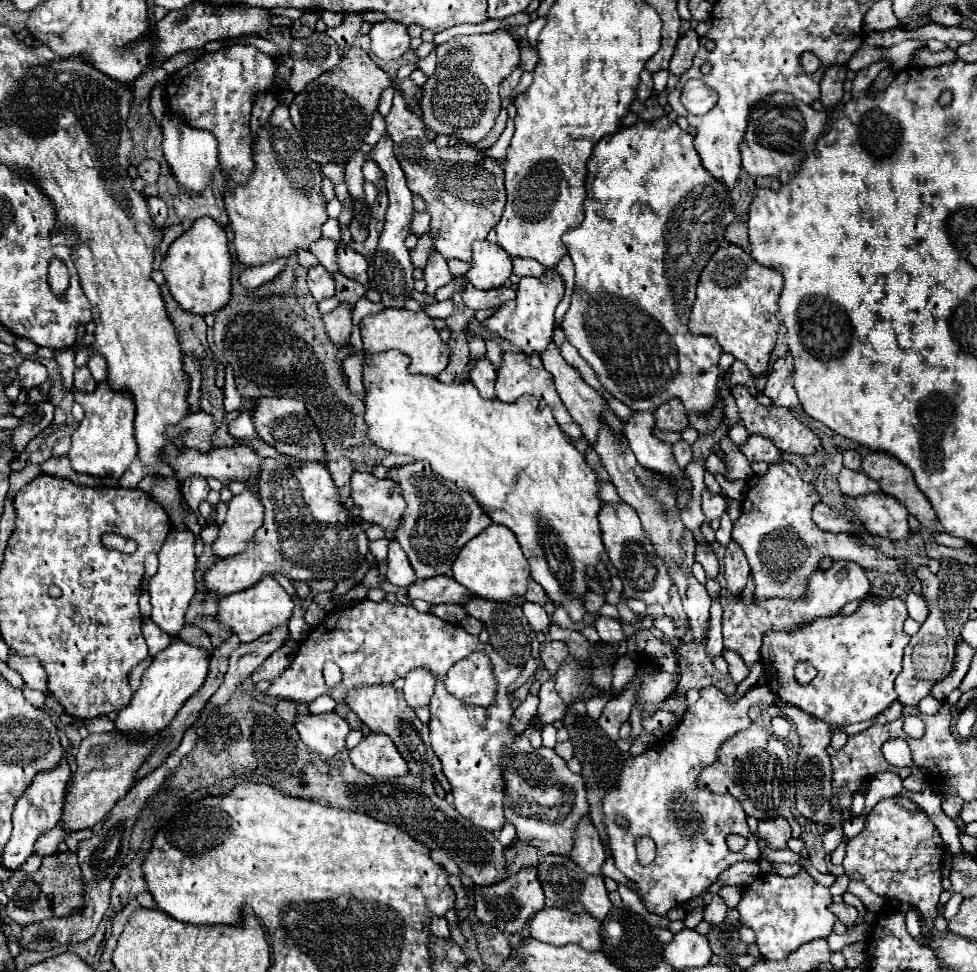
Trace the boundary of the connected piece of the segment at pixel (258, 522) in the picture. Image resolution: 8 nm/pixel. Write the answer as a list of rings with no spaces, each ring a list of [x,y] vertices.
[[[251,489],[235,495],[229,501],[225,523],[219,529],[219,537],[213,543],[213,553],[217,557],[231,557],[243,553],[249,541],[253,541],[255,531],[263,525],[265,509],[261,499]]]

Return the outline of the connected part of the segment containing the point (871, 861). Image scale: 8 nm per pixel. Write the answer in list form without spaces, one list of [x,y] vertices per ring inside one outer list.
[[[905,797],[879,801],[865,819],[865,829],[847,841],[843,869],[849,879],[865,883],[883,899],[897,899],[917,907],[927,921],[935,921],[941,887],[943,841],[927,813]]]

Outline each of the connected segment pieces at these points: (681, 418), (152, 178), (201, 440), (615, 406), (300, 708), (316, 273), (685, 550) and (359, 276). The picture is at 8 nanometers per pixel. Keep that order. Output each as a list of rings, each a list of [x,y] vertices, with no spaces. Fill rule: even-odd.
[[[677,399],[661,405],[661,409],[657,409],[653,415],[655,415],[657,429],[661,429],[661,431],[677,431],[677,433],[681,433],[687,427],[685,409],[683,409],[681,401],[677,401]]]
[[[145,159],[137,169],[139,169],[139,177],[143,177],[147,183],[157,183],[159,163],[155,159]]]
[[[205,411],[189,413],[177,427],[167,427],[169,435],[181,435],[185,431],[187,431],[185,435],[187,447],[193,447],[201,453],[213,451],[213,435],[217,433],[217,425],[211,413]]]
[[[603,388],[600,391],[603,398],[607,399],[610,409],[621,419],[621,421],[626,422],[630,419],[633,411],[627,407],[624,403],[615,399],[607,389]]]
[[[279,701],[275,709],[277,709],[279,717],[283,717],[285,721],[289,721],[289,725],[295,723],[295,717],[297,717],[297,715],[307,715],[307,713],[309,713],[309,707],[307,707],[307,705],[291,703],[291,701]]]
[[[321,265],[309,269],[309,273],[307,273],[307,285],[309,285],[309,291],[311,291],[311,295],[313,295],[313,299],[317,303],[335,295],[335,279]]]
[[[601,429],[599,443],[595,445],[595,451],[599,453],[605,469],[609,471],[611,481],[617,487],[619,497],[625,503],[635,507],[649,541],[655,545],[657,553],[667,563],[671,579],[673,579],[673,583],[679,589],[679,595],[681,595],[681,601],[683,601],[683,609],[685,609],[685,613],[689,617],[689,627],[693,629],[693,637],[695,637],[695,641],[703,641],[705,639],[705,625],[707,625],[707,619],[709,619],[711,599],[707,595],[707,589],[691,573],[691,565],[695,563],[695,559],[693,559],[695,537],[693,537],[693,531],[689,531],[683,525],[683,521],[679,517],[679,511],[675,509],[673,485],[665,477],[659,477],[657,473],[649,473],[647,469],[643,469],[637,463],[637,459],[633,457],[633,451],[627,445],[619,445],[607,429]]]
[[[341,245],[337,249],[337,263],[339,263],[339,271],[343,275],[347,275],[349,279],[355,279],[363,285],[369,283],[369,277],[367,277],[367,261],[361,253],[353,251],[351,247],[347,245]]]

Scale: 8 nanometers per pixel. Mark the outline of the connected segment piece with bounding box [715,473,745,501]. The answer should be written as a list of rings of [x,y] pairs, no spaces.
[[[717,473],[715,479],[717,479],[717,483],[721,485],[721,491],[723,491],[727,497],[739,499],[739,501],[745,497],[745,481],[729,481],[729,479],[725,479],[721,473]]]

